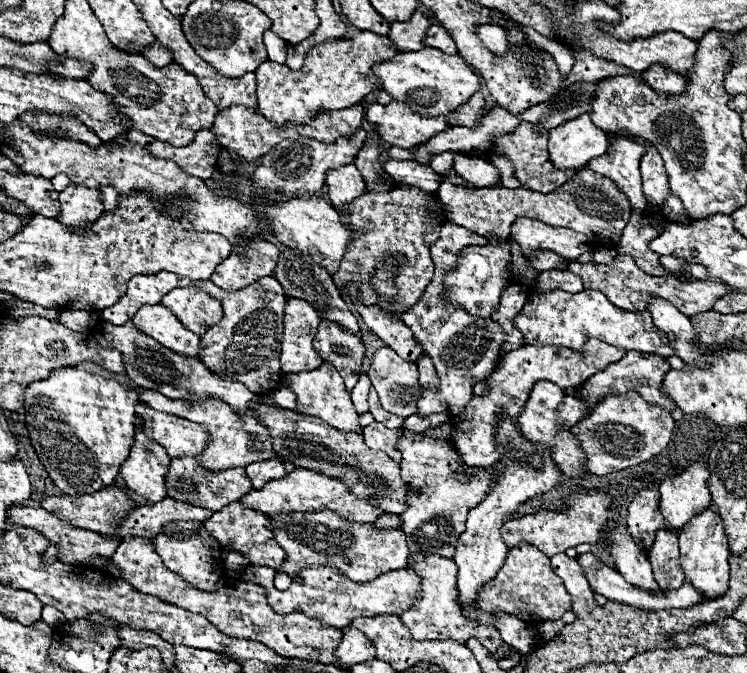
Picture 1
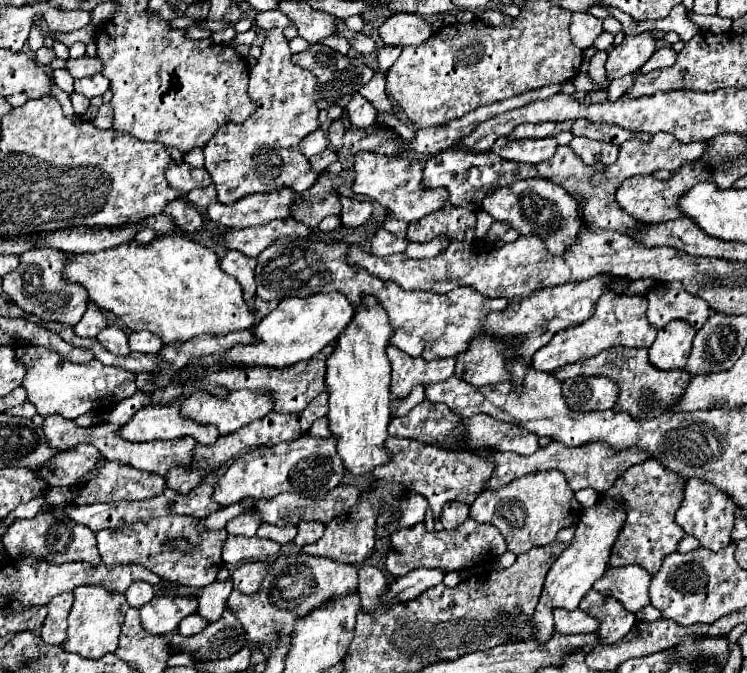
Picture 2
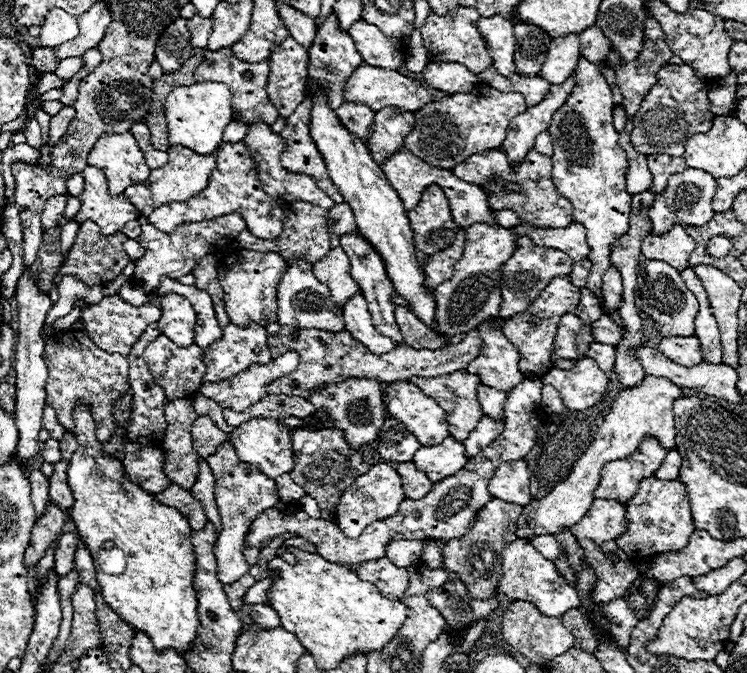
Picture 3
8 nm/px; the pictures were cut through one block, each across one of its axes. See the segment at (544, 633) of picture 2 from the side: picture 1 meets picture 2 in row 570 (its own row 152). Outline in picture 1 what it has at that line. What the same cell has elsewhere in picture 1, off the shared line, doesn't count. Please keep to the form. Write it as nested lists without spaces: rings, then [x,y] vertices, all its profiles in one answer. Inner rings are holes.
[[[588,114],[568,120],[550,130],[550,162],[558,170],[578,170],[602,156],[608,148],[606,134],[596,128]]]

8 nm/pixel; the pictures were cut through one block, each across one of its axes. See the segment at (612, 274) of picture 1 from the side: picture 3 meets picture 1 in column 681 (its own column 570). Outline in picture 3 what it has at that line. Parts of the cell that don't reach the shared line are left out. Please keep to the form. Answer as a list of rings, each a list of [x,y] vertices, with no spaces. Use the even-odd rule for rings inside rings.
[[[556,276],[544,292],[526,308],[526,312],[518,312],[514,318],[504,322],[506,338],[518,348],[520,364],[524,376],[540,378],[552,368],[552,344],[554,344],[554,330],[558,328],[560,316],[564,312],[574,312],[580,300],[580,288],[570,282],[568,276]]]

